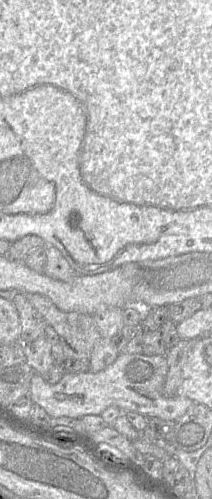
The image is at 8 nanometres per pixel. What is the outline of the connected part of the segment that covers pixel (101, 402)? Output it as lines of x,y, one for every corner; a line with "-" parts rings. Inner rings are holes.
125,352
120,353
114,363
97,373
65,372
57,384
47,383
42,375
36,373
31,379
28,396
52,418
81,419
86,415
101,415
105,409
114,406
123,412
137,412
146,417
176,421
195,403
187,397
164,395
163,387
168,370
166,356

